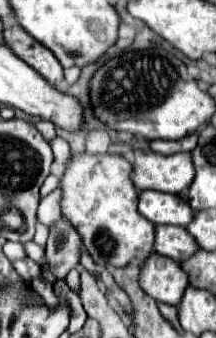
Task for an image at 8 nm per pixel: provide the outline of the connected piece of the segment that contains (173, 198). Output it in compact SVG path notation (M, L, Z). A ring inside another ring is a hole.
M154 191L140 193L138 211L156 225L186 227L190 223L190 217L194 217L194 211L178 195L154 193Z

